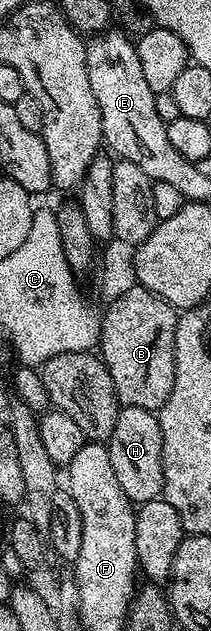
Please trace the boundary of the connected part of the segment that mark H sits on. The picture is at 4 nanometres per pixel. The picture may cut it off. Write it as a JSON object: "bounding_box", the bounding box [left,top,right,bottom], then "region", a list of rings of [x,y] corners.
{"bounding_box":[109,407,163,505],"region":[[[120,407],[117,414],[116,425],[113,427],[109,441],[111,449],[111,461],[113,462],[113,474],[117,474],[117,482],[121,490],[125,490],[127,497],[136,505],[144,504],[150,500],[157,500],[163,494],[163,439],[161,438],[161,426],[158,415],[144,408]]]}

